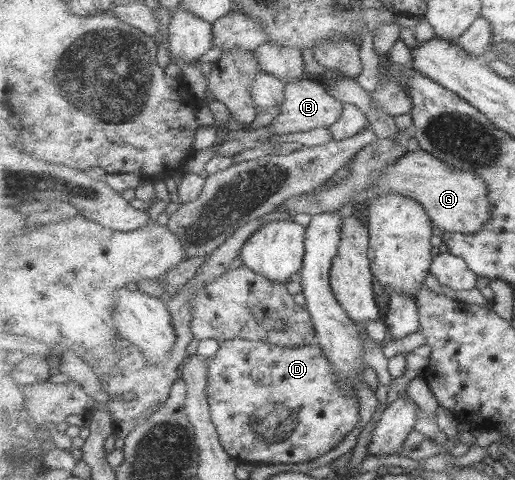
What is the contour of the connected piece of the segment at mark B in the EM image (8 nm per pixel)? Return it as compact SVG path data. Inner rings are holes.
M319 79L289 80L286 85L286 99L280 105L278 116L271 122L271 132L282 136L295 132L309 132L308 130L319 127L331 128L343 113L344 103L331 96Z

